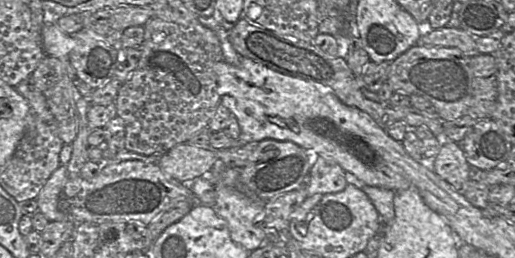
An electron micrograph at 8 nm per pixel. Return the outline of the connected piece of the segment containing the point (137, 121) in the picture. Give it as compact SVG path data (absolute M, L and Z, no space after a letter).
M156 16L150 18L144 25L145 35L143 48L137 66L130 76L120 85L115 99L117 115L125 121L125 149L142 155L162 155L178 144L187 142L195 133L207 127L209 121L214 116L217 106L220 104L218 94L215 65L223 60L223 53L220 41L210 28L202 25L198 20L193 20L190 24L179 24L166 21Z

